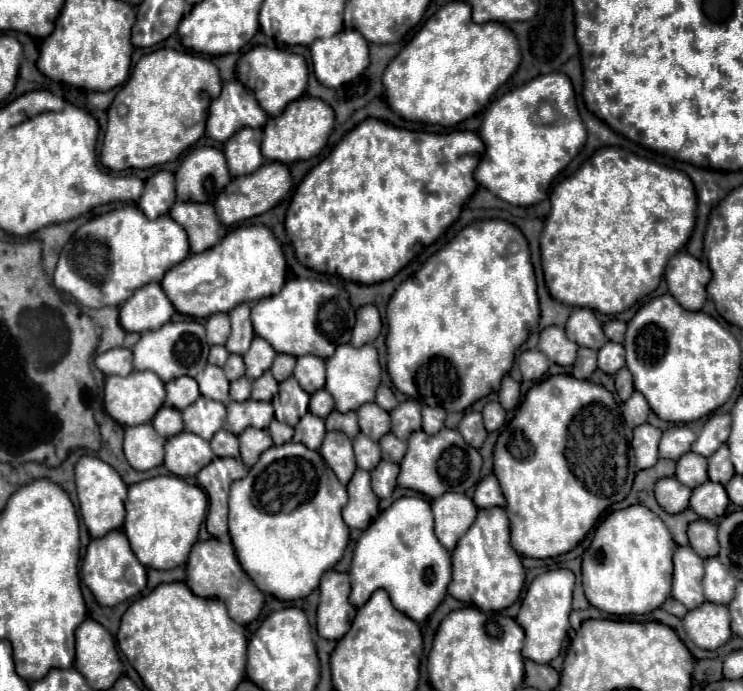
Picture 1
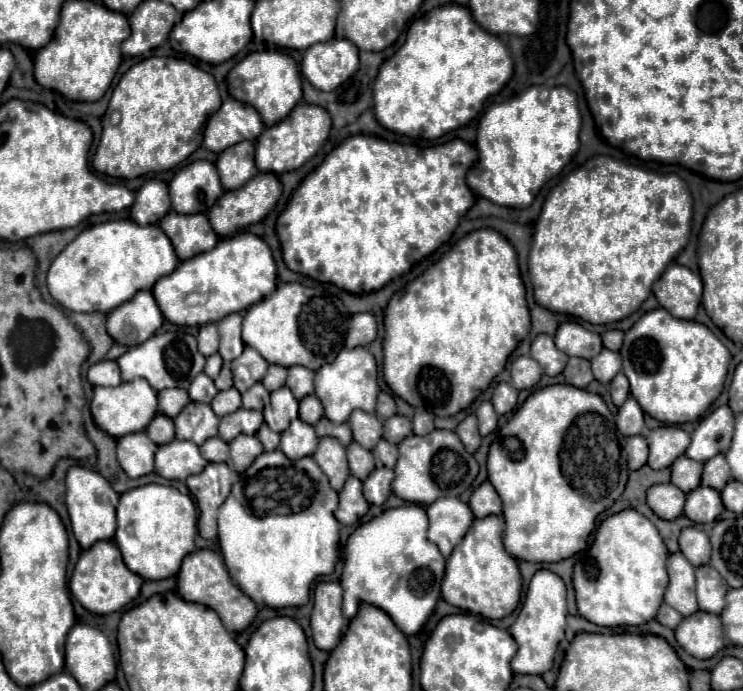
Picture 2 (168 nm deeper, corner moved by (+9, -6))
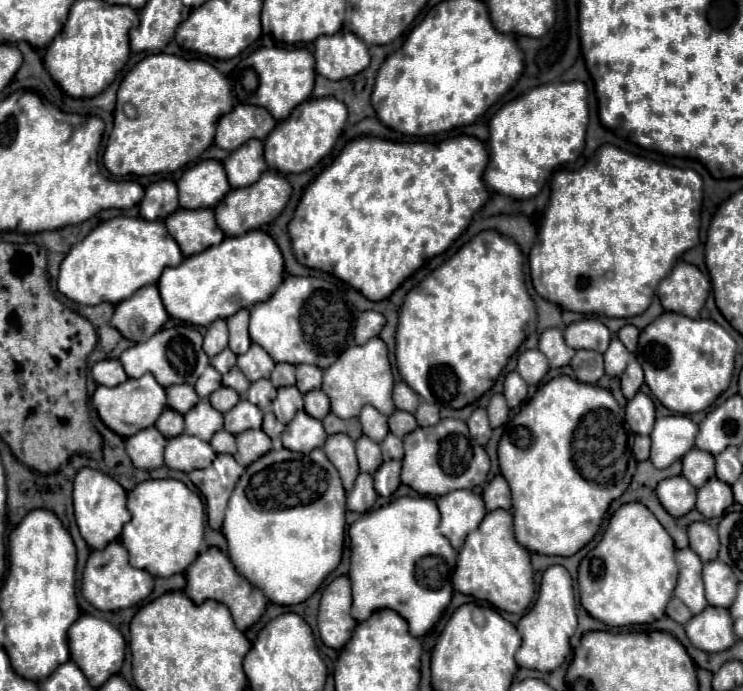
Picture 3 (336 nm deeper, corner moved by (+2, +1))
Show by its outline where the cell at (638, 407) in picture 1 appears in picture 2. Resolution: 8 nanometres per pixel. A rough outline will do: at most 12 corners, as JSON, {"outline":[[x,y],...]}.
{"outline":[[633,396],[619,408],[615,424],[623,436],[641,434],[643,410]]}

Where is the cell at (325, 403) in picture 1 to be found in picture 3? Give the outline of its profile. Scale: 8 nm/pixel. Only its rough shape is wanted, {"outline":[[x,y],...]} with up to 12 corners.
{"outline":[[322,389],[304,395],[304,411],[314,419],[330,413],[330,401]]}

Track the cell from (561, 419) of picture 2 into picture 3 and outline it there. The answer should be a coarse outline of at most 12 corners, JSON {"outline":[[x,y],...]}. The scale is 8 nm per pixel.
{"outline":[[566,375],[506,423],[528,551],[568,557],[630,485],[624,409]]}

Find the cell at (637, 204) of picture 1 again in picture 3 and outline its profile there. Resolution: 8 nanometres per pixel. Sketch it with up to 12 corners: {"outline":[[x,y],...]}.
{"outline":[[602,145],[560,171],[530,277],[634,317],[698,245],[702,177]]}

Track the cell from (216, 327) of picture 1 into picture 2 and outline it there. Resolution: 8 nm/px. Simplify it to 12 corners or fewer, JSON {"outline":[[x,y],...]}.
{"outline":[[217,324],[199,328],[197,342],[203,356],[211,356],[219,348]]}

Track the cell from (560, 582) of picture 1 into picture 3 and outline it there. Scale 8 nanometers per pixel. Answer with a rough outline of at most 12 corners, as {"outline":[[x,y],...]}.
{"outline":[[544,571],[516,627],[520,667],[550,673],[576,631],[570,573]]}

